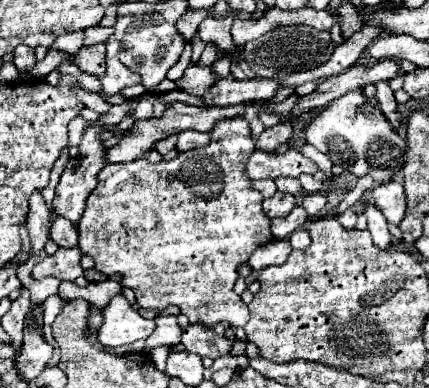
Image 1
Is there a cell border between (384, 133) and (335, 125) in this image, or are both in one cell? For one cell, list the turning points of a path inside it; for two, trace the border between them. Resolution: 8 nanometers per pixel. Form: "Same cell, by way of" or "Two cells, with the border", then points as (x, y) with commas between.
Same cell, by way of (359, 131)

